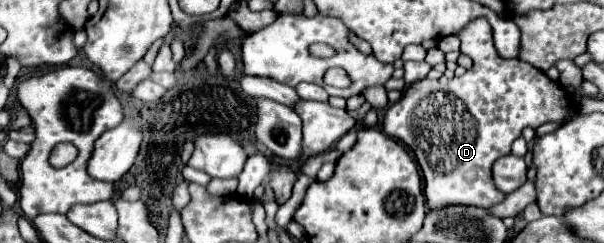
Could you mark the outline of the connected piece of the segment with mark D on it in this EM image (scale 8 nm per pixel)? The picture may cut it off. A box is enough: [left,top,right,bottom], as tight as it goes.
[383,17,575,211]

